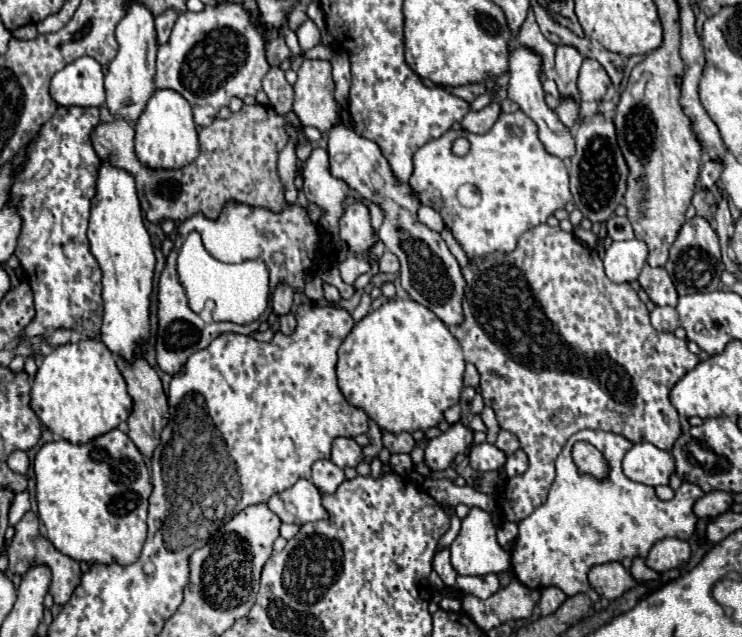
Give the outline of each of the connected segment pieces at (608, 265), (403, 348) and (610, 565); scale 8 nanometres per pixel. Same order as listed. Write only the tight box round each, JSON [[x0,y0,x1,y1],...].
[[604,240,648,282],[338,298,464,432],[588,562,636,600]]

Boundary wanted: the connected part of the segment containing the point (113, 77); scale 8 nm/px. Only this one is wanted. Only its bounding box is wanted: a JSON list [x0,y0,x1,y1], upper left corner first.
[104,2,156,122]

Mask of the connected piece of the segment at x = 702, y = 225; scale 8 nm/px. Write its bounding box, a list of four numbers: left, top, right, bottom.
[666,216,724,294]

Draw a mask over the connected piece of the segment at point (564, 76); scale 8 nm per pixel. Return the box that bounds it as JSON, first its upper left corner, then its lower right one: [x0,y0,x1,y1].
[556,44,584,100]

